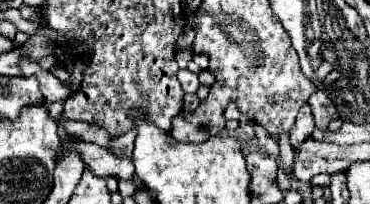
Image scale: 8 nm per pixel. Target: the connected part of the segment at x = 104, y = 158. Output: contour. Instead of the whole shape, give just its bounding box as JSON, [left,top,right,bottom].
[60,132,134,180]

